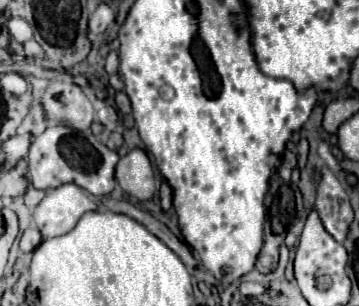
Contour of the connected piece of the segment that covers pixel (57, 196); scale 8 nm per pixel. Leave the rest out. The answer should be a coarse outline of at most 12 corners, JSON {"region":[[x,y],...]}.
{"region":[[76,183],[46,193],[34,209],[44,239],[68,233],[100,203]]}

